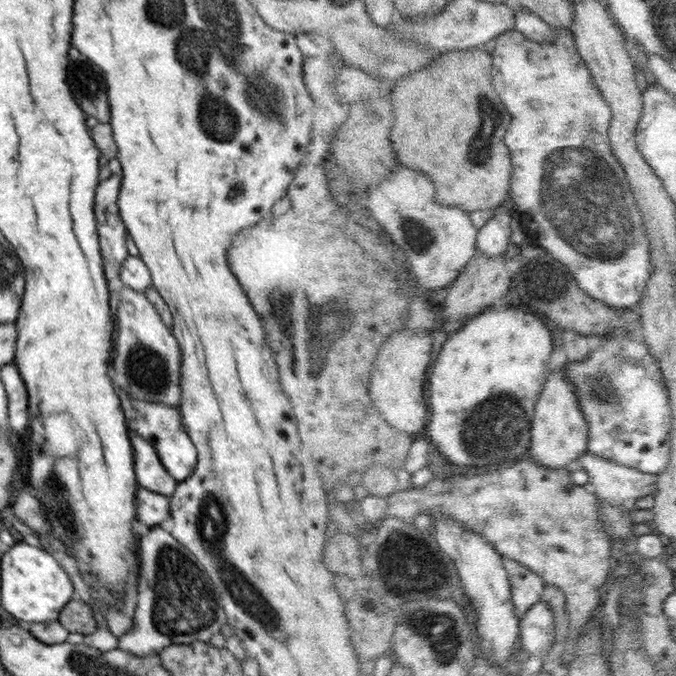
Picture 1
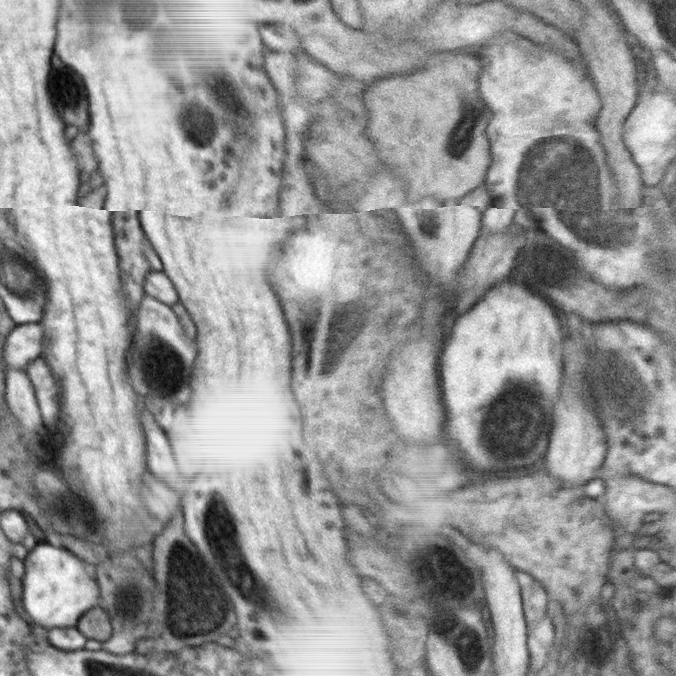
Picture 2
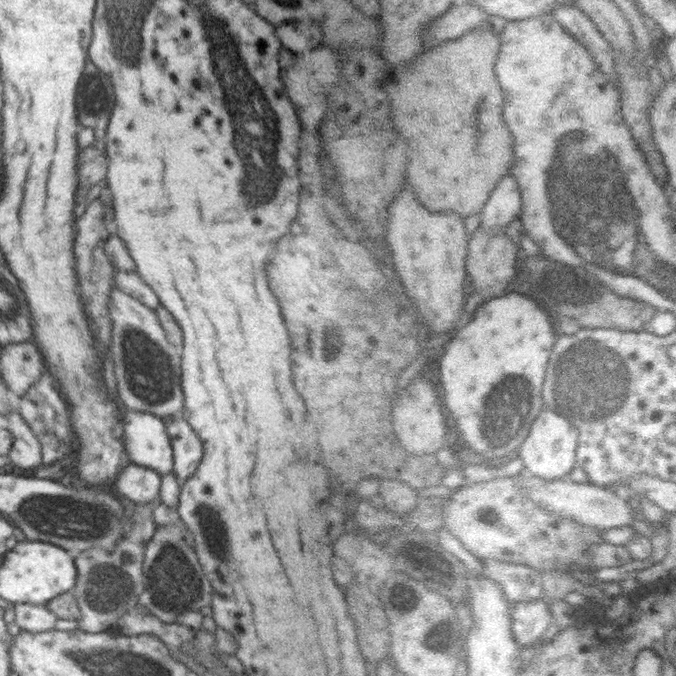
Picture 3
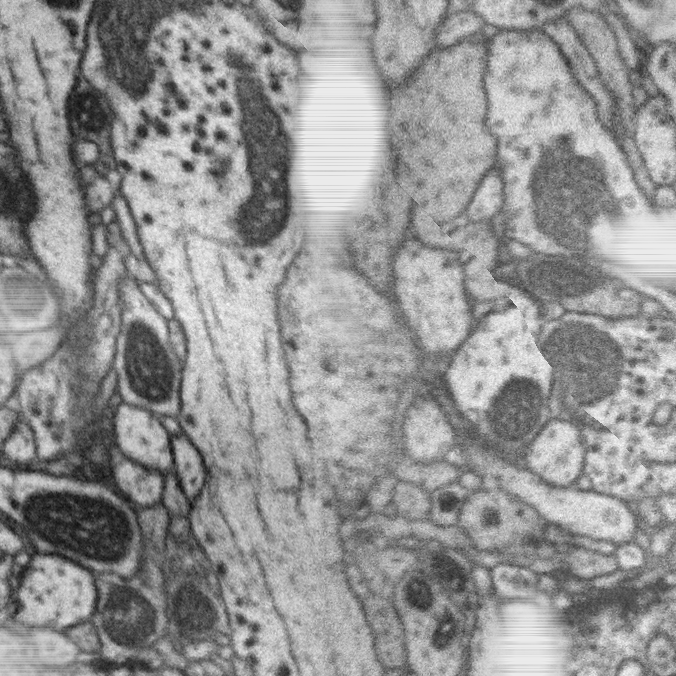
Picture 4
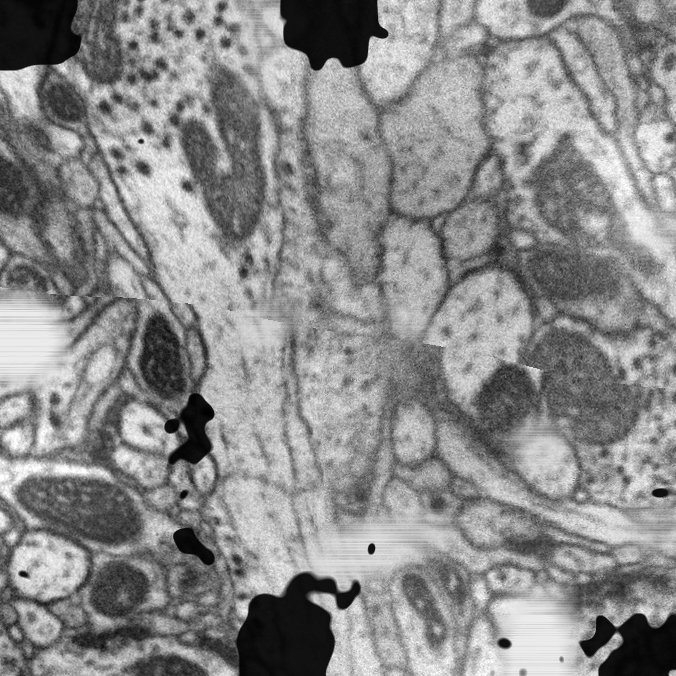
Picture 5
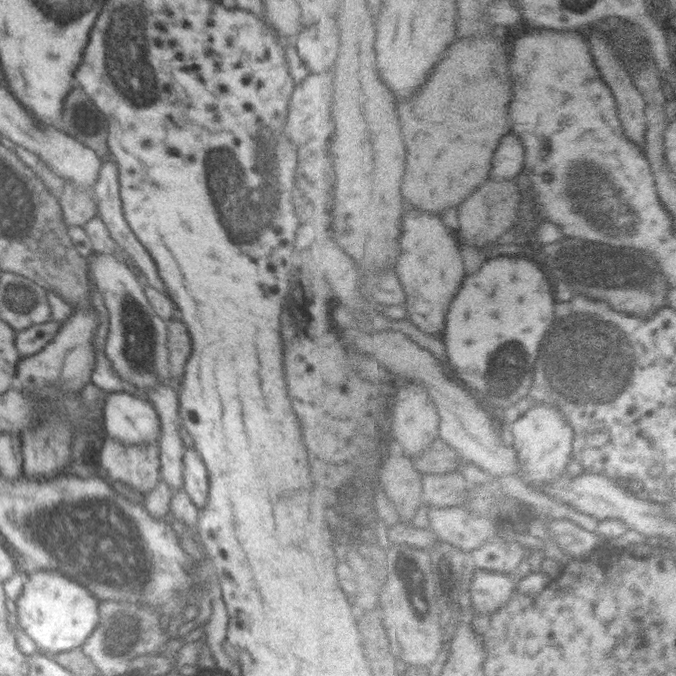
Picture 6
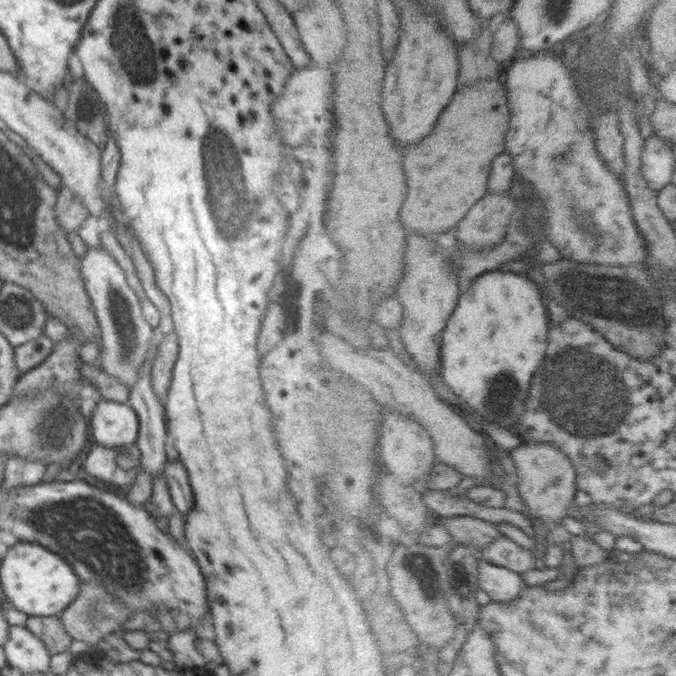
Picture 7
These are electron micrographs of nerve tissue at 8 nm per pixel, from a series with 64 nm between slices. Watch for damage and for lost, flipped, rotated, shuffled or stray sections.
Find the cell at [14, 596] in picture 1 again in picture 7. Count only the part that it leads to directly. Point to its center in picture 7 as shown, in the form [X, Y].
[37, 582]

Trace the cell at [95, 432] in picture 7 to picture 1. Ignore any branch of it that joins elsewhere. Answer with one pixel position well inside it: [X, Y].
[150, 473]

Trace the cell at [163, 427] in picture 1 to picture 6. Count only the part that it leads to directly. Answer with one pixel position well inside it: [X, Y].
[196, 479]

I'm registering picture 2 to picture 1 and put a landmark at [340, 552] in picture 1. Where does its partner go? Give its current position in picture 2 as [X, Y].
[363, 556]

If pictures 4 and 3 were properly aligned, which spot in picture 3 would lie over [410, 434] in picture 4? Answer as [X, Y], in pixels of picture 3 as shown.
[402, 432]

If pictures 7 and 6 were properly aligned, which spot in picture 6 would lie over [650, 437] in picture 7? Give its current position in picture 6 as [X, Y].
[648, 404]

